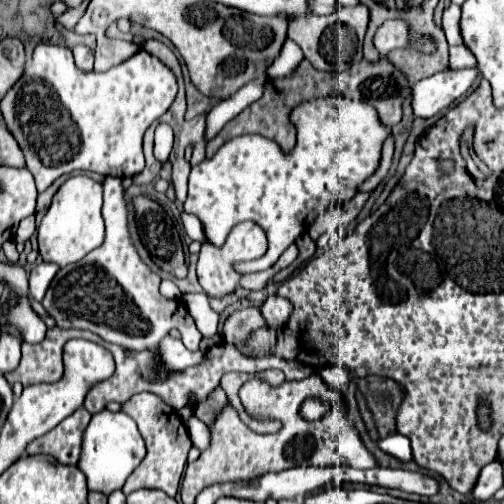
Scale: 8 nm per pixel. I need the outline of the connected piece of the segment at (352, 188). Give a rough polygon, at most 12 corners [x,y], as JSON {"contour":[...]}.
{"contour":[[342,96],[292,112],[292,152],[258,134],[192,168],[184,212],[222,246],[260,224],[268,270],[378,168],[388,136]]}

